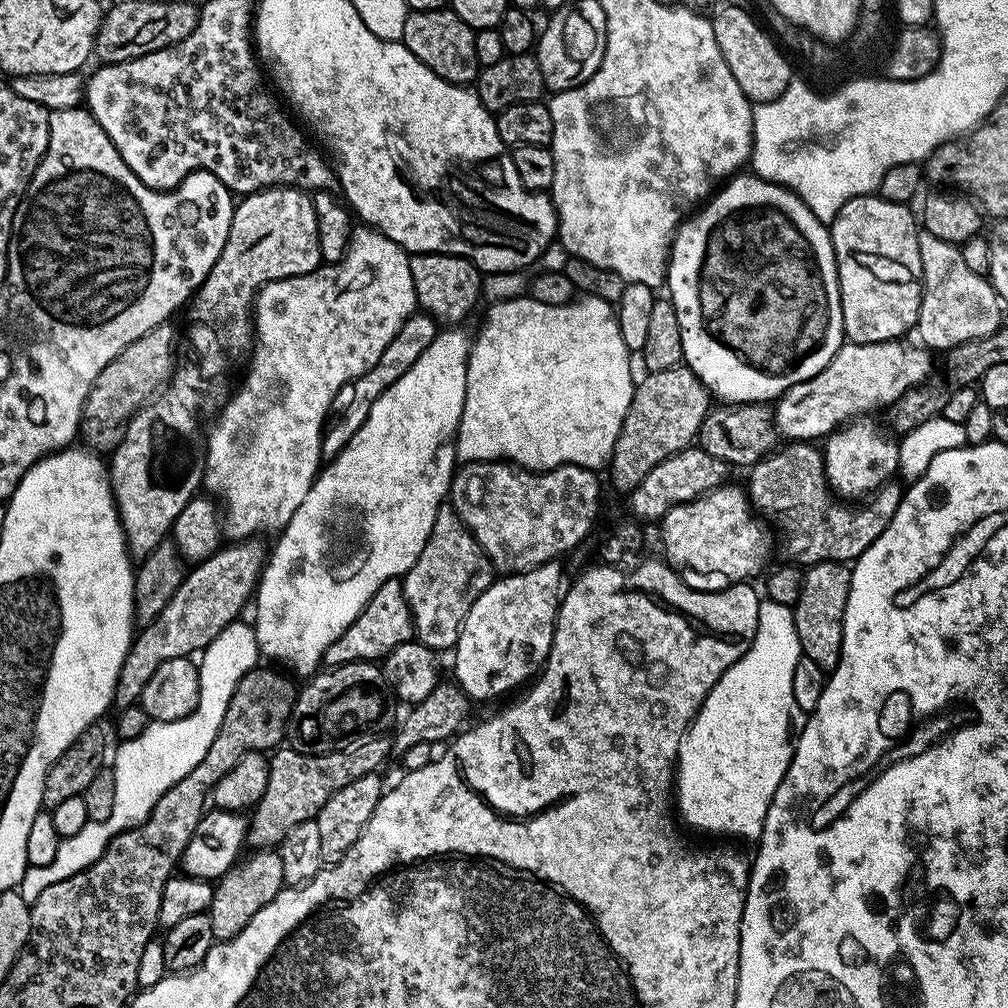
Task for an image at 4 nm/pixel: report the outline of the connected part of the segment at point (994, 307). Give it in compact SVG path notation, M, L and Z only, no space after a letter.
M921 231L918 246L924 275L920 313L914 329L915 335L920 335L919 343L929 350L947 350L955 344L981 340L997 332L1002 327L1002 301L987 275L974 274L962 259L960 248L950 242L942 242L942 238L934 238L934 234Z

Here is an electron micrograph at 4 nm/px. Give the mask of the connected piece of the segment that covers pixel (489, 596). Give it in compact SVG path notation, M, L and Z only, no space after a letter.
M549 562L539 564L537 568L529 568L526 572L501 575L493 579L492 585L472 602L456 639L454 680L473 701L488 700L491 696L500 696L503 692L518 687L548 659L548 651L552 649L552 635L556 632L556 611L559 610L562 599L558 565L559 563Z

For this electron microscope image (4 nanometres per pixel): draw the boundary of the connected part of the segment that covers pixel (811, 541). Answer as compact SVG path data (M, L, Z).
M788 442L783 446L761 456L751 465L749 472L752 473L746 483L751 507L761 517L776 523L778 548L784 551L785 561L800 566L827 560L839 564L854 562L879 538L882 530L890 526L894 514L898 514L902 488L893 482L885 482L867 499L853 506L837 498L828 487L824 457L815 443Z

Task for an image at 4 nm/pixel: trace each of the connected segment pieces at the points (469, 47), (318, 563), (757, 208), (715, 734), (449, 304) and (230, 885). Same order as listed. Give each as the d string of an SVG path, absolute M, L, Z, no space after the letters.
M451 7L435 8L434 10L409 11L404 23L403 43L416 57L434 74L452 84L471 85L477 79L482 66L478 62L478 54L474 50L476 32Z
M460 330L437 331L434 342L426 346L422 358L418 358L418 362L414 362L414 366L410 366L410 370L406 370L406 374L402 374L402 378L398 378L398 382L394 382L390 390L383 392L374 402L374 406L370 406L370 414L366 422L362 422L358 434L350 438L350 442L333 460L327 461L321 467L315 482L310 486L310 494L302 498L302 506L294 510L294 518L290 518L290 522L279 533L280 541L277 542L276 549L273 552L271 549L267 557L264 571L260 573L260 583L254 593L254 605L256 604L254 627L261 657L268 659L269 656L270 659L277 660L277 662L272 661L277 665L285 664L280 666L287 669L289 673L297 672L298 675L304 676L303 678L311 677L324 664L326 650L335 640L342 638L342 634L355 622L358 614L362 614L370 598L374 598L378 586L382 586L382 582L387 580L403 578L414 566L414 562L418 562L418 554L422 554L422 546L426 546L426 538L430 538L434 518L449 495L454 469L458 464L456 431L462 418L462 406L466 402L466 366L470 336L456 331Z
M737 174L708 197L707 201L695 209L677 228L672 237L672 252L668 256L667 299L672 301L678 314L678 326L682 326L683 363L699 378L717 401L728 406L737 404L764 404L780 399L790 386L806 382L821 372L834 358L834 354L845 343L842 326L842 306L840 305L840 283L836 273L836 251L832 245L831 231L789 188L763 180L755 174Z
M764 598L761 599L760 609L758 610L758 630L754 634L754 642L734 666L718 678L718 682L706 694L702 706L696 711L696 717L689 724L686 734L680 743L680 749L676 755L676 767L674 769L674 808L680 811L680 816L692 828L697 828L700 832L709 832L712 836L737 836L740 840L759 841L760 836L764 833L764 823L766 814L770 810L770 802L786 774L786 770L792 761L792 749L794 747L794 728L792 732L792 712L797 711L794 702L794 666L798 666L802 653L800 643L798 642L798 630L794 626L792 609L782 606L778 602Z
M421 252L410 259L419 311L436 319L437 325L456 326L472 312L476 299L482 296L482 273L466 258L447 256L441 252Z
M256 850L251 853L252 857L241 859L235 868L215 881L212 890L212 905L207 913L210 918L210 926L214 926L214 934L217 941L229 940L246 926L250 926L250 918L266 906L266 902L274 902L274 898L284 887L284 875L282 874L282 858L276 850Z

